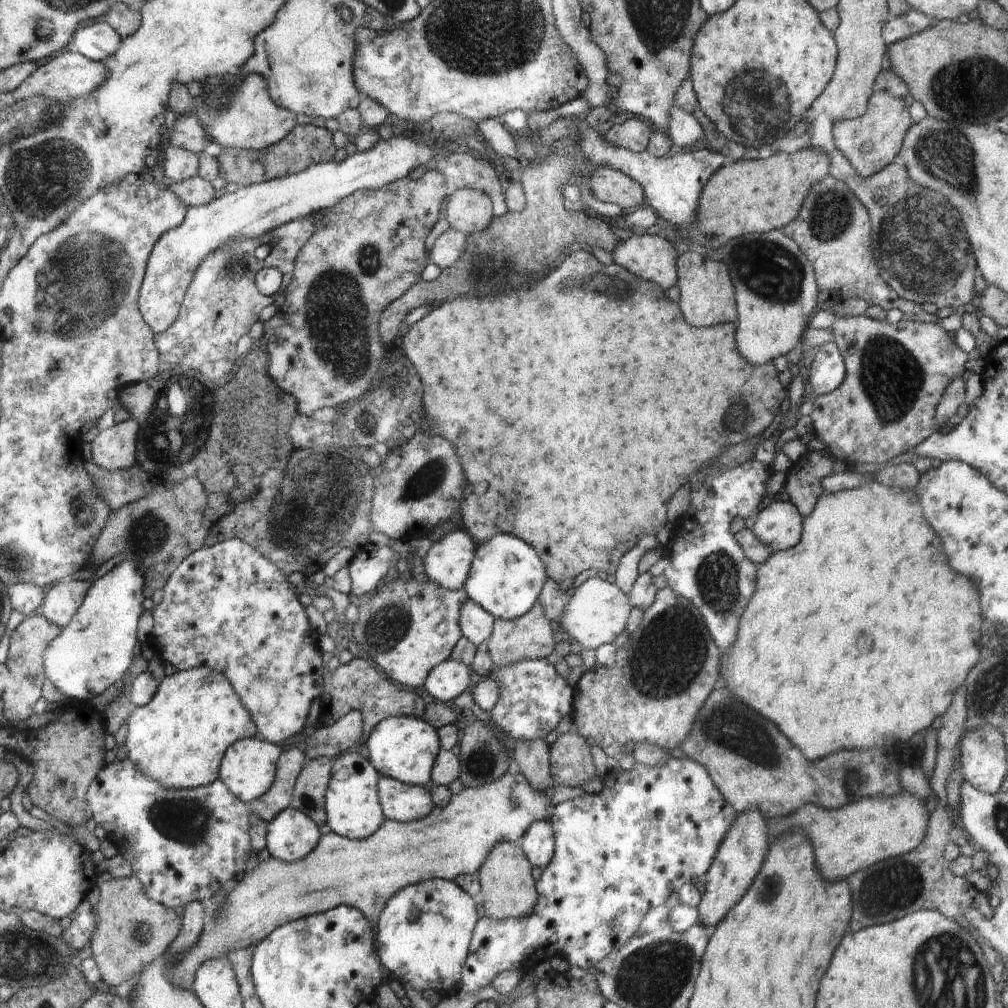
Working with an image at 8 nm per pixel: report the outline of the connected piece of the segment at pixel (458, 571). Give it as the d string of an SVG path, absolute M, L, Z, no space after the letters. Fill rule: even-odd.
M460 528L434 541L424 558L429 580L450 590L463 588L469 577L470 562L475 558L474 550L471 536Z

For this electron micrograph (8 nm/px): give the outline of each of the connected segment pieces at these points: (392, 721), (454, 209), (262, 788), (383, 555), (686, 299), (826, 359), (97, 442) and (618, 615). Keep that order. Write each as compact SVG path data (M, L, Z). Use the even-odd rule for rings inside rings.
M386 717L371 730L364 743L367 744L369 757L380 774L414 786L430 784L431 770L442 752L438 730L431 723L414 717Z
M457 189L448 199L445 218L450 228L467 235L486 230L492 214L492 200L480 189Z
M259 735L243 738L242 741L236 741L236 746L232 746L232 750L228 750L228 758L224 758L224 770L219 770L218 780L226 784L236 798L251 803L271 788L281 754L282 745L269 743Z
M376 545L355 552L349 564L351 592L357 597L368 596L388 574L392 549Z
M684 248L679 260L680 310L688 314L692 326L714 326L720 322L733 322L738 318L735 288L727 266L720 260L714 260L698 249Z
M836 343L822 345L810 366L813 393L823 395L832 392L842 384L845 376L845 364Z
M134 417L102 430L91 442L92 462L107 471L130 469L138 456L136 436Z
M588 574L575 586L575 591L565 606L558 625L564 637L578 641L583 648L595 651L599 646L613 643L615 638L628 626L631 601L611 578L598 574Z

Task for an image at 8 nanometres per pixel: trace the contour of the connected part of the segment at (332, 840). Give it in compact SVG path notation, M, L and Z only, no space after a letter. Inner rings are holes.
M508 772L490 784L481 787L464 787L459 794L451 796L450 804L433 808L432 814L424 818L424 822L418 820L403 823L388 819L376 833L366 840L349 839L336 833L326 834L313 852L300 861L287 863L272 858L267 862L255 861L256 868L253 866L243 879L235 881L236 886L230 890L228 895L230 904L222 910L220 922L213 926L212 920L208 932L203 932L202 938L199 938L195 946L192 946L192 954L188 953L171 971L172 982L184 988L193 988L195 974L204 962L220 958L239 947L256 945L279 926L299 918L323 913L338 905L356 907L375 925L379 914L386 908L388 898L400 888L408 884L418 884L428 878L446 878L446 880L453 881L456 876L478 874L490 856L491 850L500 841L520 842L523 834L534 821L550 818L551 812L550 793L537 791L522 773Z

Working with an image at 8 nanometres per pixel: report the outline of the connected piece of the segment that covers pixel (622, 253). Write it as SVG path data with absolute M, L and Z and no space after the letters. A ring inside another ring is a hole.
M655 230L649 232L635 231L632 236L619 240L612 251L613 261L627 269L641 279L654 281L662 288L667 289L676 284L676 252L670 240L657 234Z

